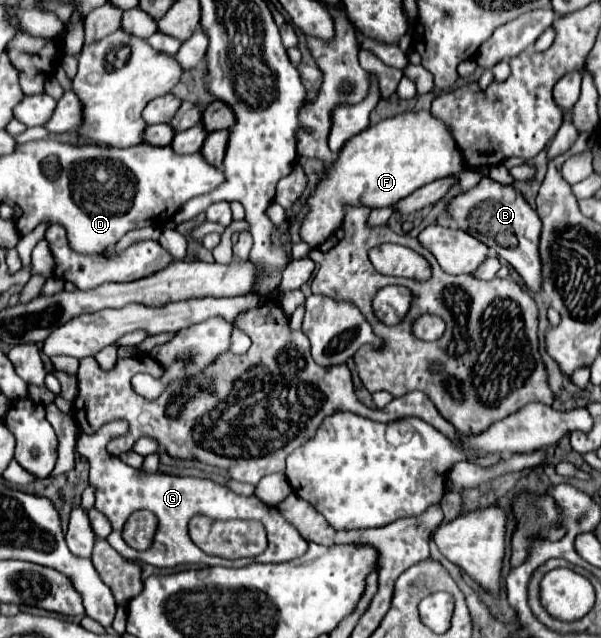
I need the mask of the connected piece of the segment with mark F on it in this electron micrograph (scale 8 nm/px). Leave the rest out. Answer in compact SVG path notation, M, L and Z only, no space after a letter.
M410 111L384 119L344 145L344 151L340 151L336 163L308 199L310 213L302 223L300 237L310 247L318 247L342 225L344 205L368 205L372 209L396 205L416 189L436 179L458 175L462 169L462 153L450 135L450 127L430 111Z

